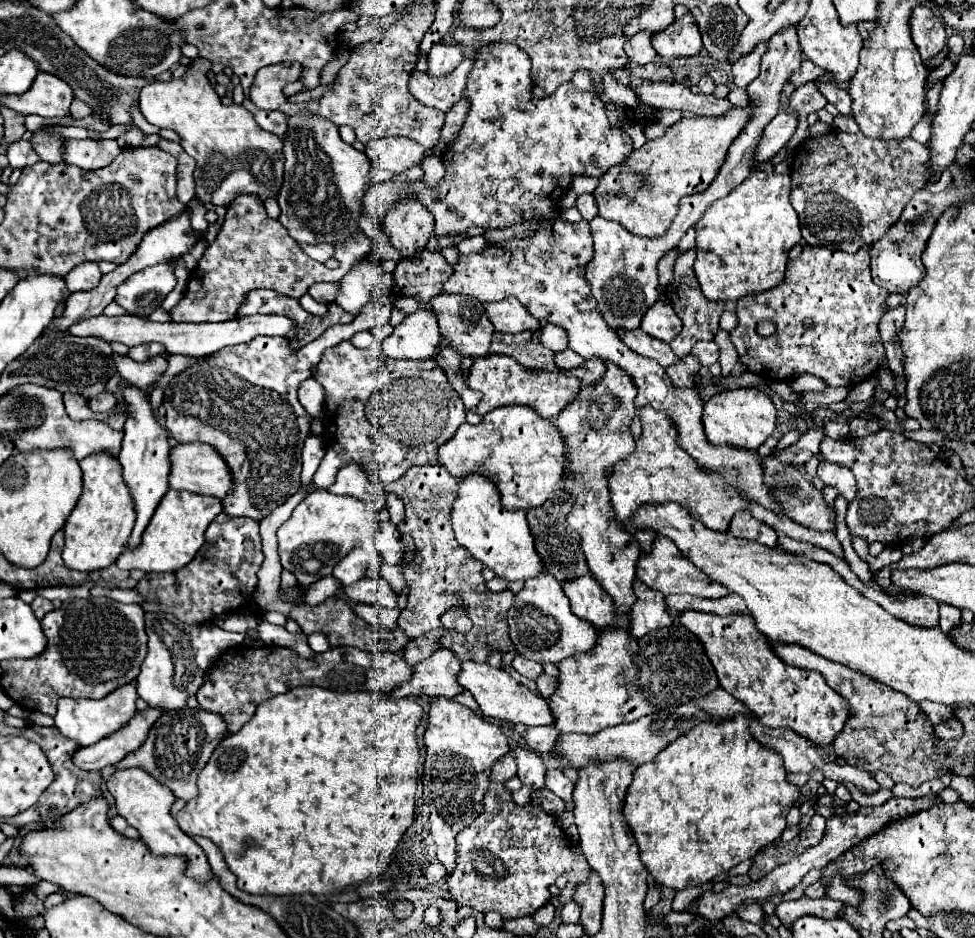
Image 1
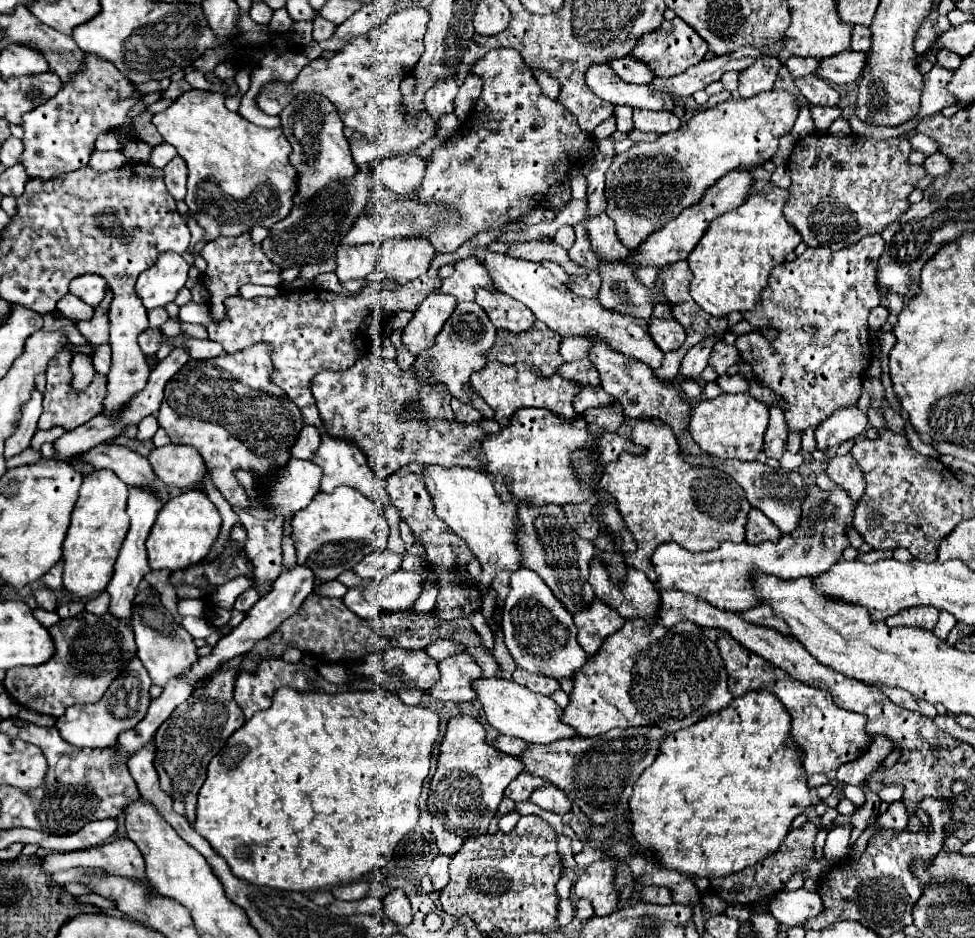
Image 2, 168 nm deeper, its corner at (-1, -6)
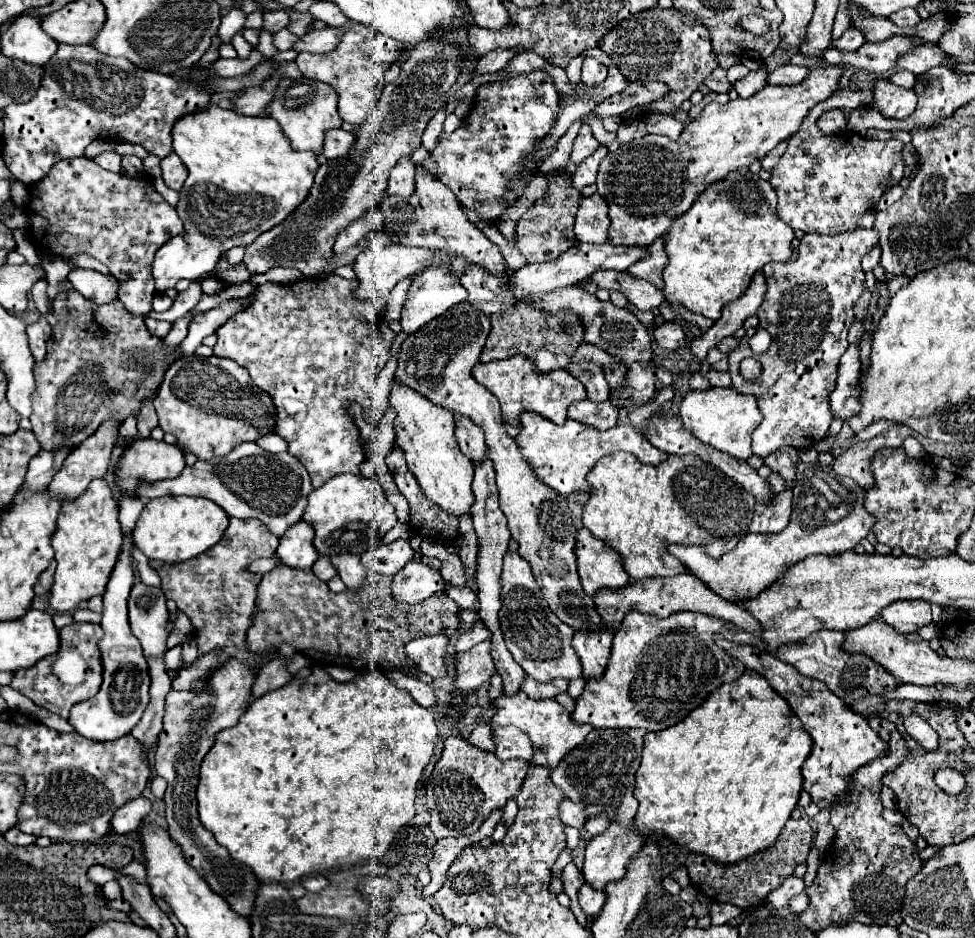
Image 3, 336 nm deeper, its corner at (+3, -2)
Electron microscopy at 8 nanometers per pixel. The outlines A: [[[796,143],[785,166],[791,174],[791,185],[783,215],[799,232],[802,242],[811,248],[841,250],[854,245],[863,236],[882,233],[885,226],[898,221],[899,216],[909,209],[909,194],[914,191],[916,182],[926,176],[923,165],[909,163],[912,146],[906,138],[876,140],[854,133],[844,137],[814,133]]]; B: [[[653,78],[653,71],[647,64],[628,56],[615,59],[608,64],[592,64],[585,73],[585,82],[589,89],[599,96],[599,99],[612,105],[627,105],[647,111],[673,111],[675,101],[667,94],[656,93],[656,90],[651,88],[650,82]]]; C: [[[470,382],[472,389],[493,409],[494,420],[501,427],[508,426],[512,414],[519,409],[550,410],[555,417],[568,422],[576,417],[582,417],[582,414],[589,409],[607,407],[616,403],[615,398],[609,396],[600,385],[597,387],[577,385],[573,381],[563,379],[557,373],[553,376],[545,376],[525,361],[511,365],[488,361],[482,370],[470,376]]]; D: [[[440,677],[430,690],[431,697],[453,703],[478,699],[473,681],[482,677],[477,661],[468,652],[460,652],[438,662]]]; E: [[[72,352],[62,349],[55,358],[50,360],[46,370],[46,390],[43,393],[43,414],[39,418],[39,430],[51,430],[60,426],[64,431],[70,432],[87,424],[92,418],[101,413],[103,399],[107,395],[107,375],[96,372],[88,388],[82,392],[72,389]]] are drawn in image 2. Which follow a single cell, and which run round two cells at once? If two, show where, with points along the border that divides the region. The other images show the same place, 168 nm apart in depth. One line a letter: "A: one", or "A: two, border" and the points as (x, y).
A: one
B: two, border (608, 64), (614, 73), (624, 81), (649, 83)
C: two, border (580, 385), (578, 392), (572, 400), (572, 406), (577, 416)
D: one
E: one

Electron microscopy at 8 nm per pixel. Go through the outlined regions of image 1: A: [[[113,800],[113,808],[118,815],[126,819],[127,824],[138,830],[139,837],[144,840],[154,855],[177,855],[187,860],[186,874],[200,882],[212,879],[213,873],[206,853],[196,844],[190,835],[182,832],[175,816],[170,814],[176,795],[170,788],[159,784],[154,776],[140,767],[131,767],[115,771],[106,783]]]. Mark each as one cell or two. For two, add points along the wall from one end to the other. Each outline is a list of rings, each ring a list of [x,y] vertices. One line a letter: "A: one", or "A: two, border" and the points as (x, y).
A: one

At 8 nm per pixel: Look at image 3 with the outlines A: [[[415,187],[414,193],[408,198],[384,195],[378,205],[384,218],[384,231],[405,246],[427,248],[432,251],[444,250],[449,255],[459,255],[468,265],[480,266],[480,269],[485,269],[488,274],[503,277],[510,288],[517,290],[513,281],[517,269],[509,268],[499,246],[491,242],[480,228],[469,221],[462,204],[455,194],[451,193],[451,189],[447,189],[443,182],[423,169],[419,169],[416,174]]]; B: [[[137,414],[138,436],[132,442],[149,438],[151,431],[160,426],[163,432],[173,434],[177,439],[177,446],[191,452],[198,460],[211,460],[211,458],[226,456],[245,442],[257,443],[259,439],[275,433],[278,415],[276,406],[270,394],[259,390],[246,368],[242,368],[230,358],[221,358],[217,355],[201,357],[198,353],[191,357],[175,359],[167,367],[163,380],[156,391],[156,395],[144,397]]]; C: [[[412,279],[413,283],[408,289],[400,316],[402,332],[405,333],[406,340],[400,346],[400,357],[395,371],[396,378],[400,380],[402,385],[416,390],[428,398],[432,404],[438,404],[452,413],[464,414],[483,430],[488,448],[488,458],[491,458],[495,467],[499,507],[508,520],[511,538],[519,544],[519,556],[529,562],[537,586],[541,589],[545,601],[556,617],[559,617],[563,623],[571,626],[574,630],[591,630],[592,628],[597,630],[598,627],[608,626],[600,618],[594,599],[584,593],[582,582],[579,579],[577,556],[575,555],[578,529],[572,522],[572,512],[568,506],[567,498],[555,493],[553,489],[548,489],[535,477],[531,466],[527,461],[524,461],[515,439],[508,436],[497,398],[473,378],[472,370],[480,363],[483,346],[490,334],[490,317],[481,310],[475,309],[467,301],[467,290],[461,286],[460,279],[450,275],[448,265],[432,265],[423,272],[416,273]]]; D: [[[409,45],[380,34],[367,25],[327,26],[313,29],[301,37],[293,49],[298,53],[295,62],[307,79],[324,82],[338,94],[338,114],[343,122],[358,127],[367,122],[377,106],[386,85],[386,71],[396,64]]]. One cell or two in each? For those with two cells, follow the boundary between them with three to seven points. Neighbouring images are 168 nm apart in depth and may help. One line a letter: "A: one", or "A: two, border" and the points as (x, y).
A: one
B: two, border (153, 396), (152, 403), (159, 425)
C: two, border (466, 301), (453, 304), (416, 332), (406, 335)
D: two, border (347, 26), (337, 45), (332, 50), (325, 52), (301, 51), (298, 53)

